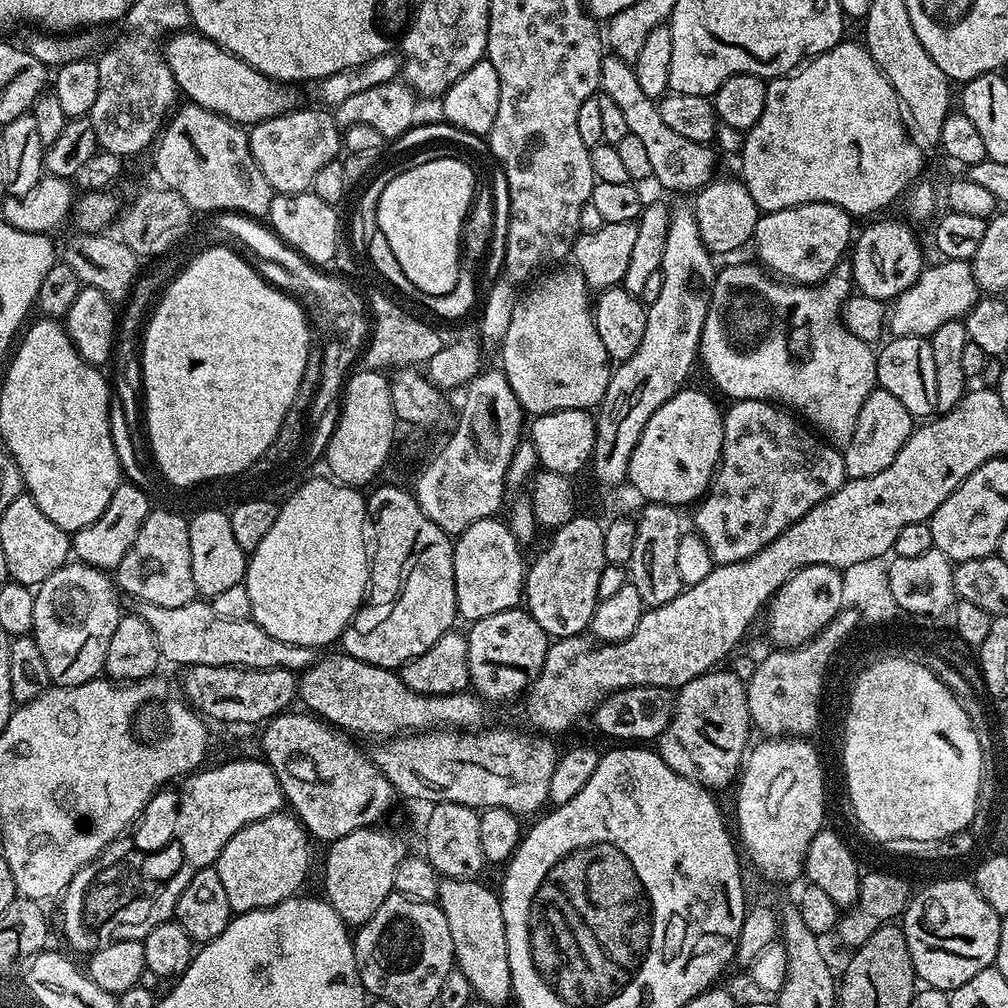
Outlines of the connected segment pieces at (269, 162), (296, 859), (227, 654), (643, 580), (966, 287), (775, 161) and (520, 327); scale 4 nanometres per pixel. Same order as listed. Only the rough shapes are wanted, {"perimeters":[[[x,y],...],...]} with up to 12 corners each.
{"perimeters":[[[297,106],[247,129],[273,193],[311,189],[342,152],[323,107]],[[283,811],[220,852],[233,913],[301,891],[309,833]],[[204,600],[141,604],[161,657],[179,667],[289,669],[317,649],[224,621]],[[643,505],[626,571],[645,609],[684,591],[681,509]],[[969,261],[929,263],[896,297],[892,336],[931,338],[982,293]],[[860,42],[767,81],[742,179],[761,213],[853,218],[924,156]],[[580,268],[513,303],[500,370],[532,416],[593,409],[612,366]]]}

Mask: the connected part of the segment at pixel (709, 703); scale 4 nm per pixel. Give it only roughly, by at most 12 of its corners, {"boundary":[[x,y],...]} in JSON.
{"boundary":[[704,672],[674,696],[662,762],[709,790],[750,747],[748,689]]}

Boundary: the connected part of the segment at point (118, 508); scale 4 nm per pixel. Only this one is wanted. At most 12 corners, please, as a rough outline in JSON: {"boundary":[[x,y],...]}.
{"boundary":[[121,482],[90,526],[71,533],[81,564],[114,570],[151,508]]}

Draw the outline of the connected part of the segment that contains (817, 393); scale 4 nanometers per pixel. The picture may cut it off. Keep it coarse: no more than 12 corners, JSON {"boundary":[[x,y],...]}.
{"boundary":[[852,265],[793,284],[719,269],[700,335],[708,376],[854,438],[877,387],[844,326]]}

